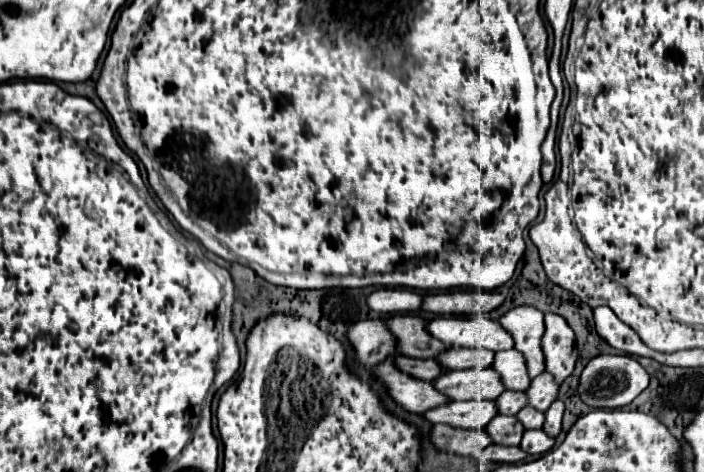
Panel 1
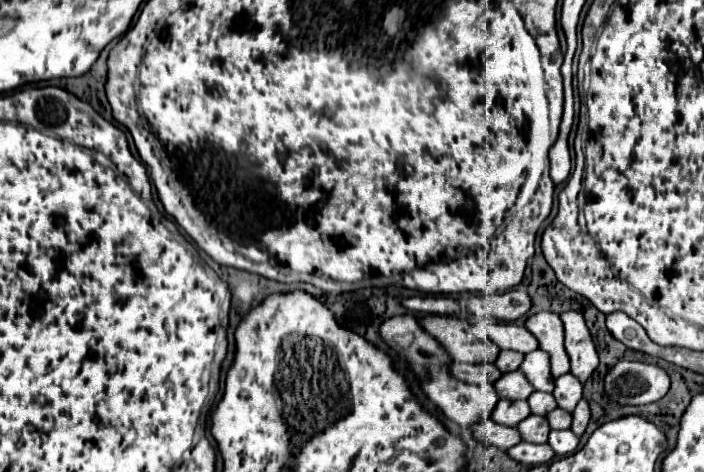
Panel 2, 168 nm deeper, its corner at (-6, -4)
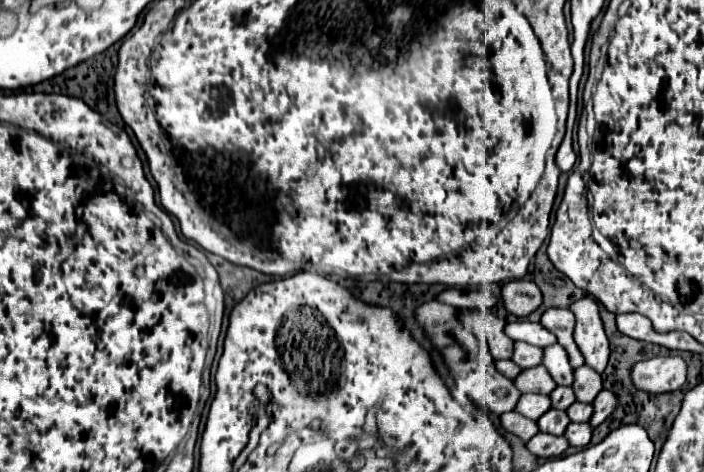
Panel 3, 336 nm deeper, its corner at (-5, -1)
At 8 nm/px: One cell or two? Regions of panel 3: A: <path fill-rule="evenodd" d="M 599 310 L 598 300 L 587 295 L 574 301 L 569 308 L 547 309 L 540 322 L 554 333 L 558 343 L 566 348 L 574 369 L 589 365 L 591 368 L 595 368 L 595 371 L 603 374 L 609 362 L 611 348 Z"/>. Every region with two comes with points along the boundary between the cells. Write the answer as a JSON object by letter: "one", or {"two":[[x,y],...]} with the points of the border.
{"A":{"two":[[567,308],[574,315],[574,343],[583,355],[586,364]]}}

